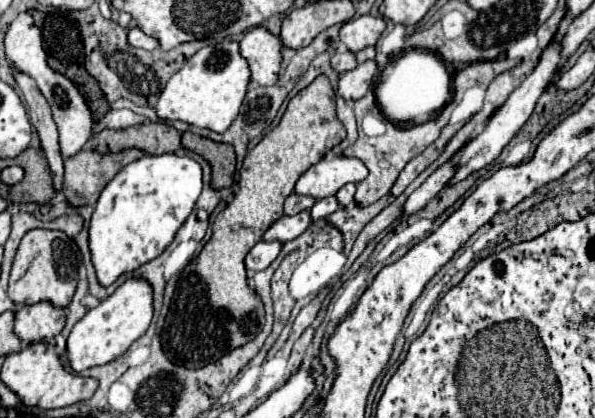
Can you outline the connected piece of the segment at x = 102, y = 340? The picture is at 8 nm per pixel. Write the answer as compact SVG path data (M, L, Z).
M126 280L112 296L102 300L96 308L88 310L82 320L72 328L66 350L68 362L74 372L82 372L86 368L104 366L118 356L122 356L132 342L136 342L150 326L152 320L152 288L146 280Z

